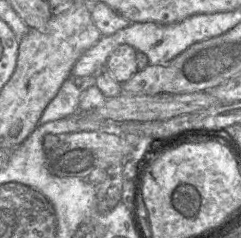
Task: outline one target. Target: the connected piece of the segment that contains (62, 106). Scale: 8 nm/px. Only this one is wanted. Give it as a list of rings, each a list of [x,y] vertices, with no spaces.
[[[73,76],[66,79],[56,96],[45,108],[39,124],[66,118],[79,112],[81,93],[87,88],[96,85],[94,76],[82,77],[83,83],[77,87],[73,82]]]

